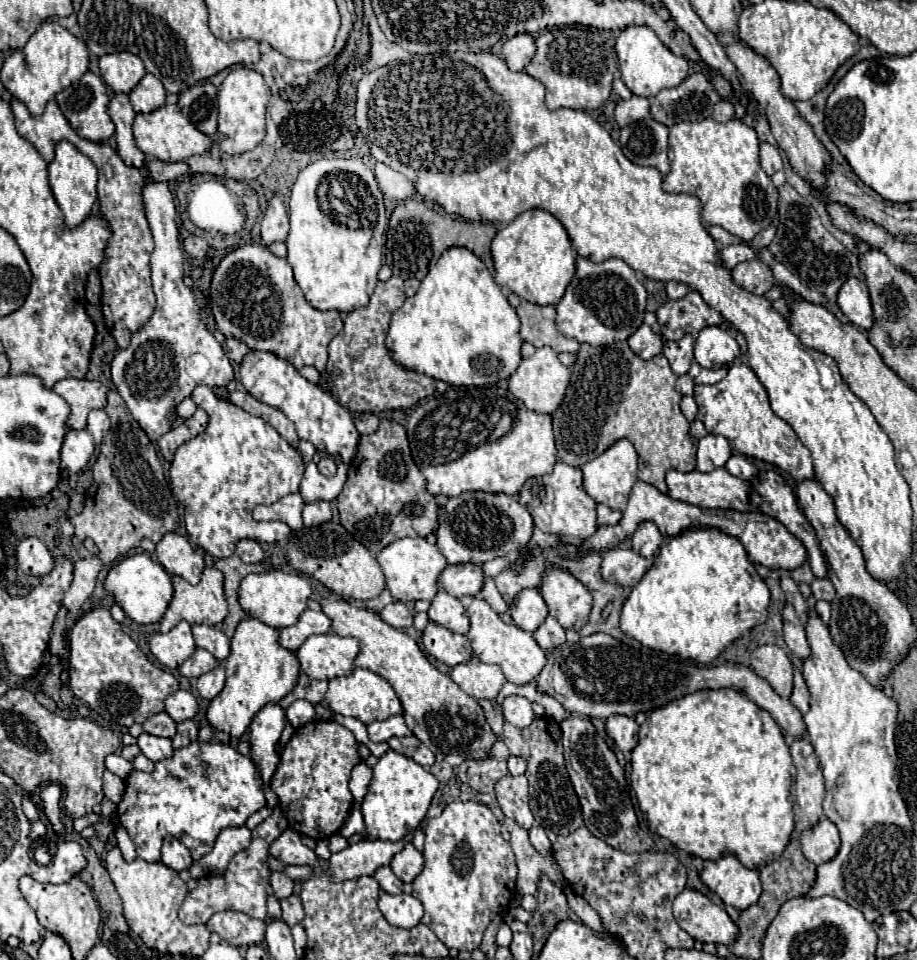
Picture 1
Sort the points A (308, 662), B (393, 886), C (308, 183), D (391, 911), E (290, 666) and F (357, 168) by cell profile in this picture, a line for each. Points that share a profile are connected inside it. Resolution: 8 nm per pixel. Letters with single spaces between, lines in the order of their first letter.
A
B
C F
D
E

